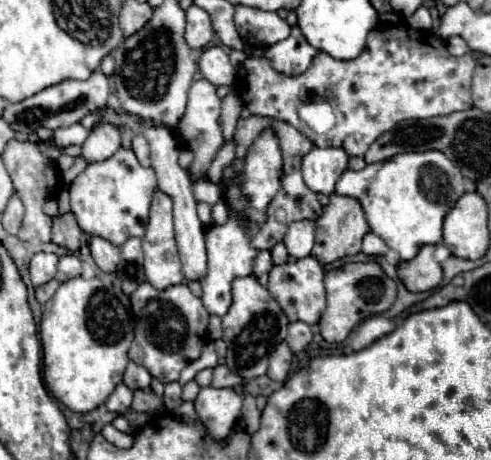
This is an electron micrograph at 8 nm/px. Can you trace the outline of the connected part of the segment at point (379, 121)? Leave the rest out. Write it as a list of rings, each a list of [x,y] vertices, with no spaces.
[[[385,23],[385,29],[373,29],[367,37],[367,45],[365,49],[361,51],[361,55],[353,61],[335,61],[331,59],[331,55],[327,53],[317,53],[309,65],[309,69],[297,77],[289,77],[285,79],[287,75],[281,75],[277,73],[273,67],[271,67],[271,61],[267,57],[249,57],[245,59],[245,63],[237,69],[237,79],[235,79],[235,93],[243,99],[245,107],[249,109],[249,113],[253,115],[263,115],[263,117],[271,117],[271,119],[279,119],[279,121],[287,121],[291,123],[297,131],[301,131],[303,135],[307,135],[317,147],[343,147],[347,151],[347,155],[357,155],[357,157],[363,157],[365,151],[369,149],[369,145],[379,137],[383,135],[385,131],[391,131],[391,127],[395,127],[399,121],[405,121],[405,119],[427,119],[427,117],[437,117],[437,115],[449,115],[449,113],[455,113],[455,111],[465,111],[469,109],[473,103],[471,103],[471,75],[473,75],[473,69],[475,69],[475,61],[473,57],[467,53],[463,57],[453,57],[445,43],[441,39],[437,39],[431,31],[413,31],[411,27],[407,25],[389,25]]]

